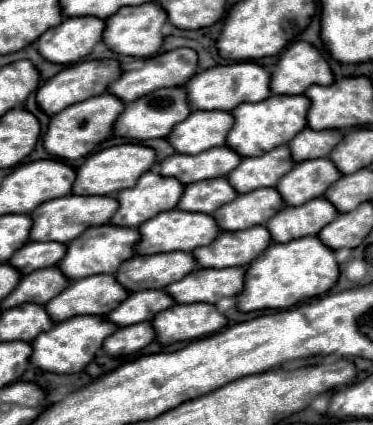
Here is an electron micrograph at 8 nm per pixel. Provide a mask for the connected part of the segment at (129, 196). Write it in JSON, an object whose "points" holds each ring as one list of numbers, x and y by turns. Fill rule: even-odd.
{"points":[[146,171,134,187,116,195,120,209,112,217,112,225,140,227,140,223,176,207,176,199,180,199,184,185,178,179,164,179,152,173,154,171]]}

